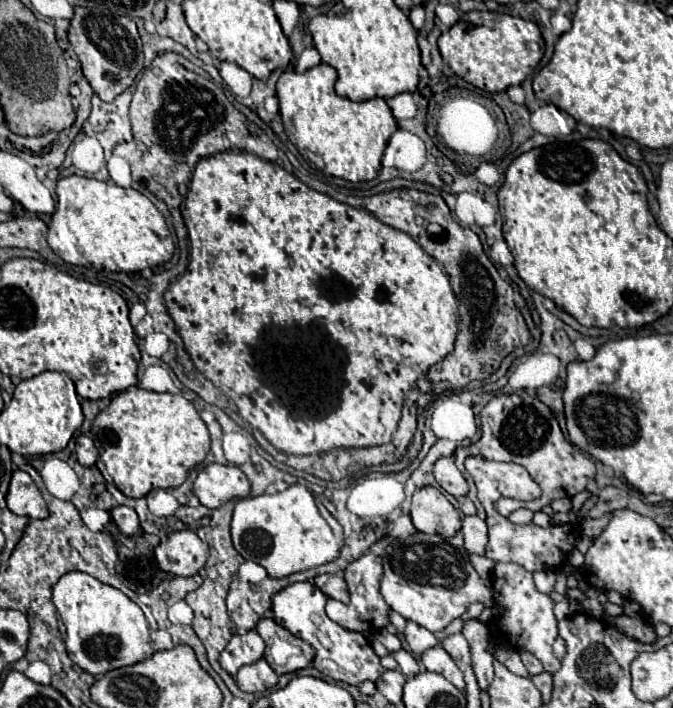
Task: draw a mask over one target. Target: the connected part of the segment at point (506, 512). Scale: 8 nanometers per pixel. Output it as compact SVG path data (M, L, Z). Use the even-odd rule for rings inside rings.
M500 498L500 500L494 504L494 508L496 508L502 516L506 516L506 518L515 510L525 508L524 506L525 504L520 504L520 500L514 500L514 498Z

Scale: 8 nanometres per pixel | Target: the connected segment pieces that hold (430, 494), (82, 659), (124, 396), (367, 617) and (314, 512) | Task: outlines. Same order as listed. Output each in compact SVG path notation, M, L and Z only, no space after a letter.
M424 486L414 492L410 516L416 530L424 534L450 538L460 530L460 516L456 508L440 490L432 486Z
M84 572L64 574L52 588L52 602L66 626L66 650L74 664L98 676L114 668L142 662L154 654L150 628L140 606L120 590Z
M132 386L112 398L110 406L102 410L92 424L92 440L100 452L96 466L106 483L113 484L130 498L144 498L150 490L156 488L180 486L186 480L188 472L198 466L210 450L210 436L206 424L198 416L192 402L188 402L182 394L158 394L148 392L140 386Z
M366 552L364 556L360 556L352 564L348 564L348 568L344 570L344 580L348 584L350 600L348 600L348 604L344 604L340 600L328 600L326 602L328 618L334 620L336 624L340 624L342 628L354 630L354 632L376 632L376 630L384 628L388 624L388 610L390 608L380 594L382 576L384 576L382 558L372 554L372 552Z
M292 484L272 496L262 494L238 500L232 518L232 542L246 560L264 566L268 576L284 578L336 560L344 545L344 533L331 513L316 504L306 486Z

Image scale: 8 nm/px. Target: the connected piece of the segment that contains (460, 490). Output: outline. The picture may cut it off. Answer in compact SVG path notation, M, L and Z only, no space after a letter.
M452 456L436 460L436 464L434 464L434 478L454 498L460 498L460 496L468 494L468 484L466 484L464 476L460 474L460 470L456 468Z

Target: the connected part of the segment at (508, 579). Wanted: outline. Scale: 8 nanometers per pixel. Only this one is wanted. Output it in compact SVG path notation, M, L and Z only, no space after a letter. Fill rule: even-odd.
M498 562L494 568L494 576L492 596L494 602L502 608L500 616L492 622L494 636L502 636L504 644L508 644L514 652L532 652L544 664L544 670L556 672L560 668L560 660L556 660L552 654L552 644L558 638L558 626L552 612L554 602L548 594L542 594L536 588L532 572L528 572L520 564Z

